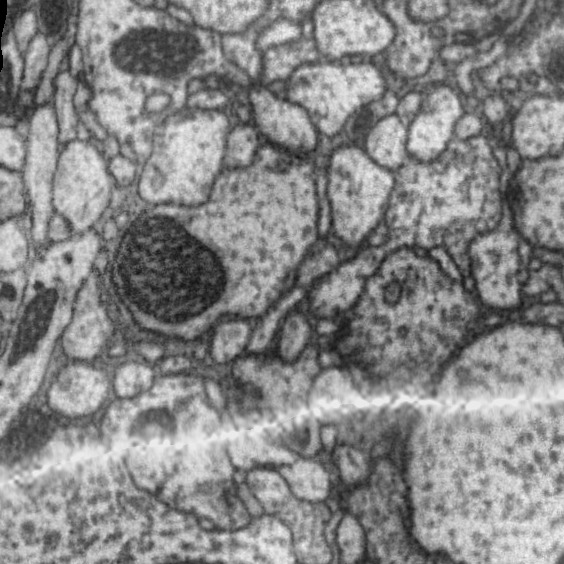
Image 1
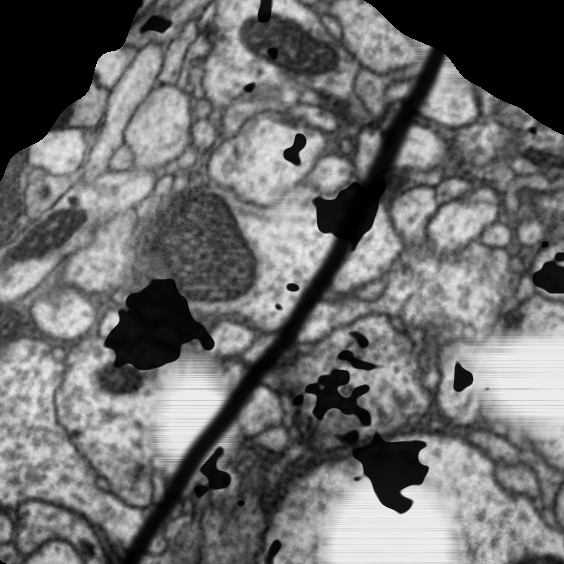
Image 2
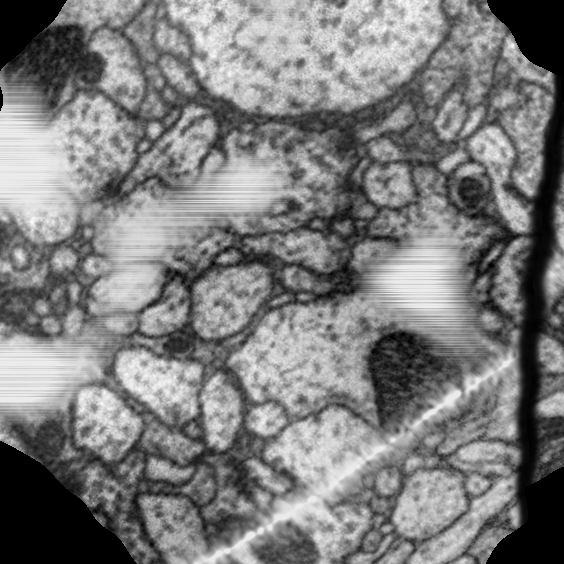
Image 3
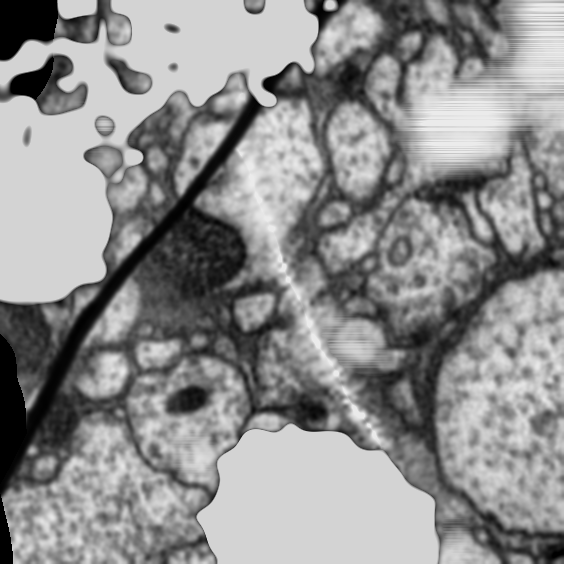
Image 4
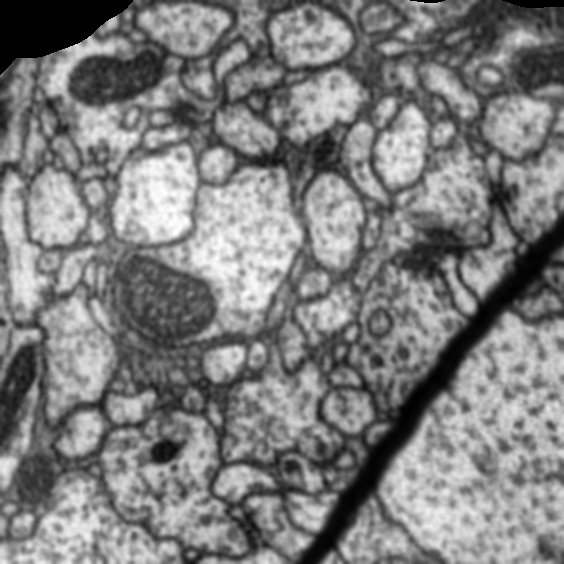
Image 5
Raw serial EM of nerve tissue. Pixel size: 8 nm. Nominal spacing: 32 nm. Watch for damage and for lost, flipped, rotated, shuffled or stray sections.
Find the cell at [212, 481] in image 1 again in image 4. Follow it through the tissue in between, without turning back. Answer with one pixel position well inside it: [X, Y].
[187, 421]

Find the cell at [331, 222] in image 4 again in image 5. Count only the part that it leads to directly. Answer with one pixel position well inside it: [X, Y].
[315, 283]

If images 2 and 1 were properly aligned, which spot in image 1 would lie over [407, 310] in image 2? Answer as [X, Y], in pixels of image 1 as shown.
[420, 233]

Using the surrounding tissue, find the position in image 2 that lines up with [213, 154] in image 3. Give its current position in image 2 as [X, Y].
[433, 384]

